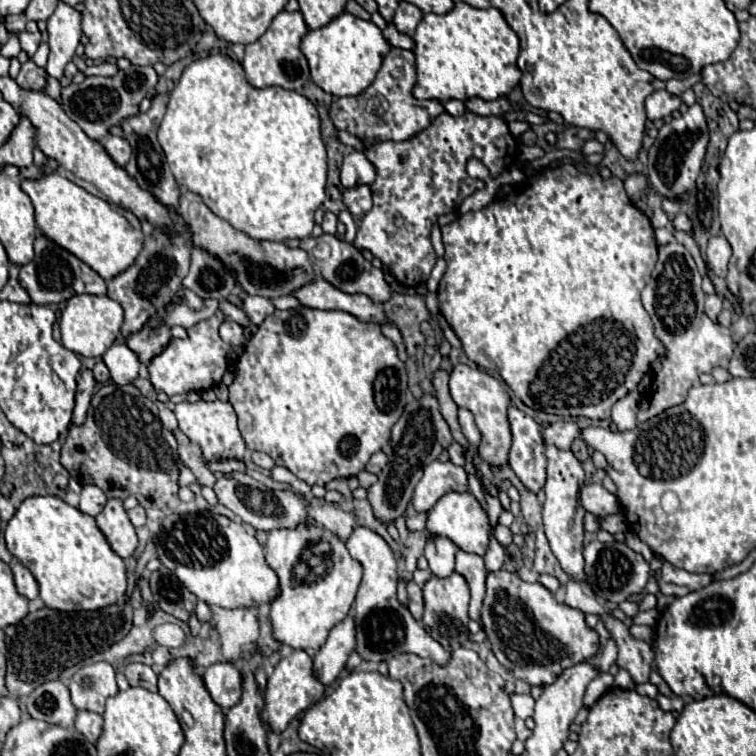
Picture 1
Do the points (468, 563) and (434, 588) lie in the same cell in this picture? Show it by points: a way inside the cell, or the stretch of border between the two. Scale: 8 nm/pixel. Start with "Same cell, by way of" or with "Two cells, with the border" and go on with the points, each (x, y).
Two cells, with the border (455, 571), (463, 575), (469, 584), (470, 603), (468, 615), (470, 618)

